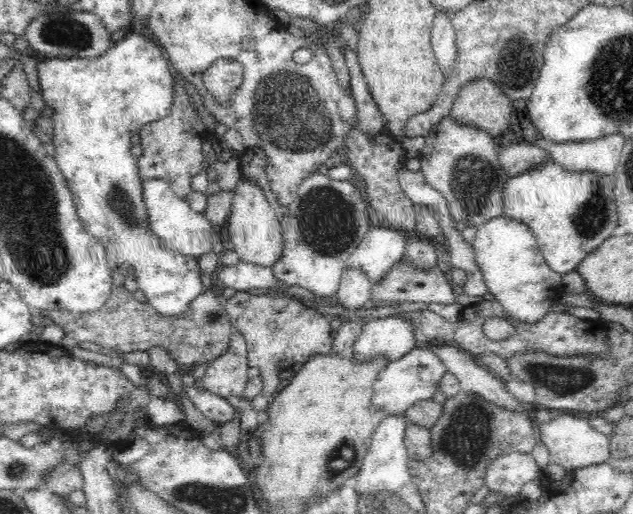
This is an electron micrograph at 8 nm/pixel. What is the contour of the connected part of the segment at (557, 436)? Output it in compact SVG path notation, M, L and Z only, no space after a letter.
M562 414L547 422L535 420L535 424L539 432L538 440L548 449L550 462L560 464L566 472L611 460L610 438L592 428L587 419Z

